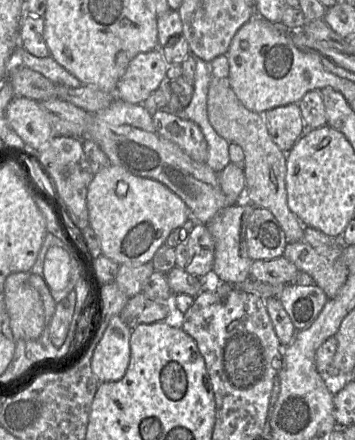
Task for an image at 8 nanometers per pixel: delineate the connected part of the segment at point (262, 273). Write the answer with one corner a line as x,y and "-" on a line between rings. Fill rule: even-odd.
284,256
271,260
255,260
250,266
250,277
261,283
283,286
289,283
309,285
311,278
301,273
297,267

